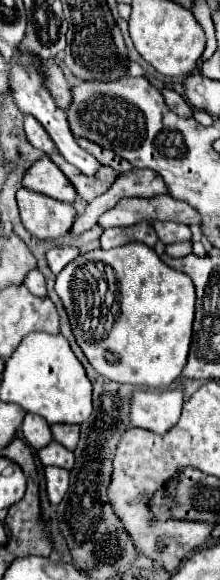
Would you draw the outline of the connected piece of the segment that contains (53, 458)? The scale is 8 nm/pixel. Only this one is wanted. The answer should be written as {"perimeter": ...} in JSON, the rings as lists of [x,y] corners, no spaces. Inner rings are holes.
{"perimeter":[[[52,441],[52,443],[46,445],[46,447],[42,447],[42,449],[38,451],[38,457],[40,457],[42,465],[56,465],[56,467],[62,467],[62,461],[60,461],[60,459],[64,459],[64,467],[62,467],[62,469],[68,469],[68,471],[70,471],[72,465],[74,465],[74,453],[68,451],[64,445],[56,443],[56,441]]]}

